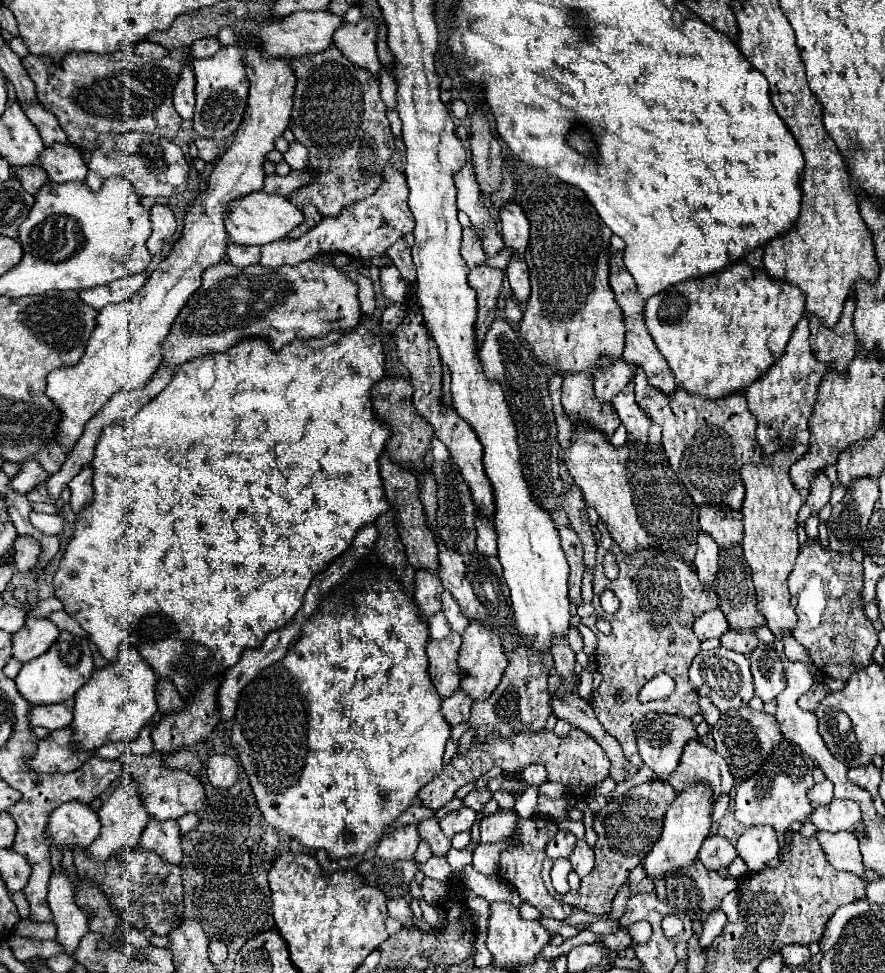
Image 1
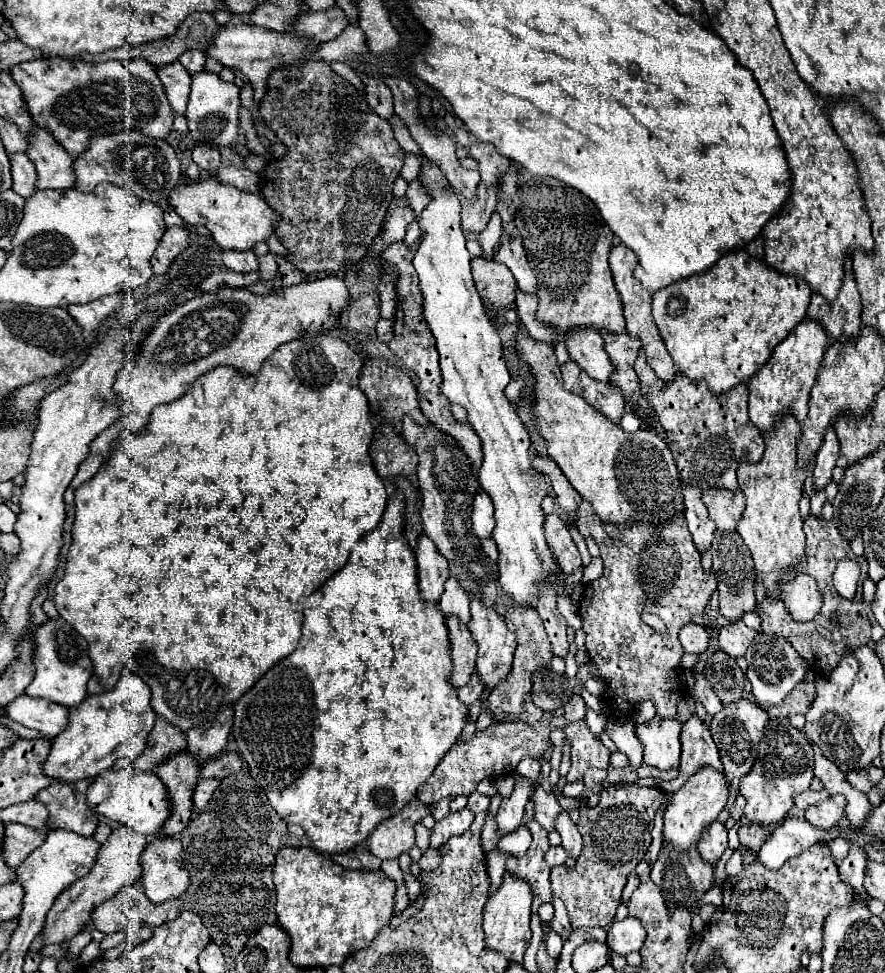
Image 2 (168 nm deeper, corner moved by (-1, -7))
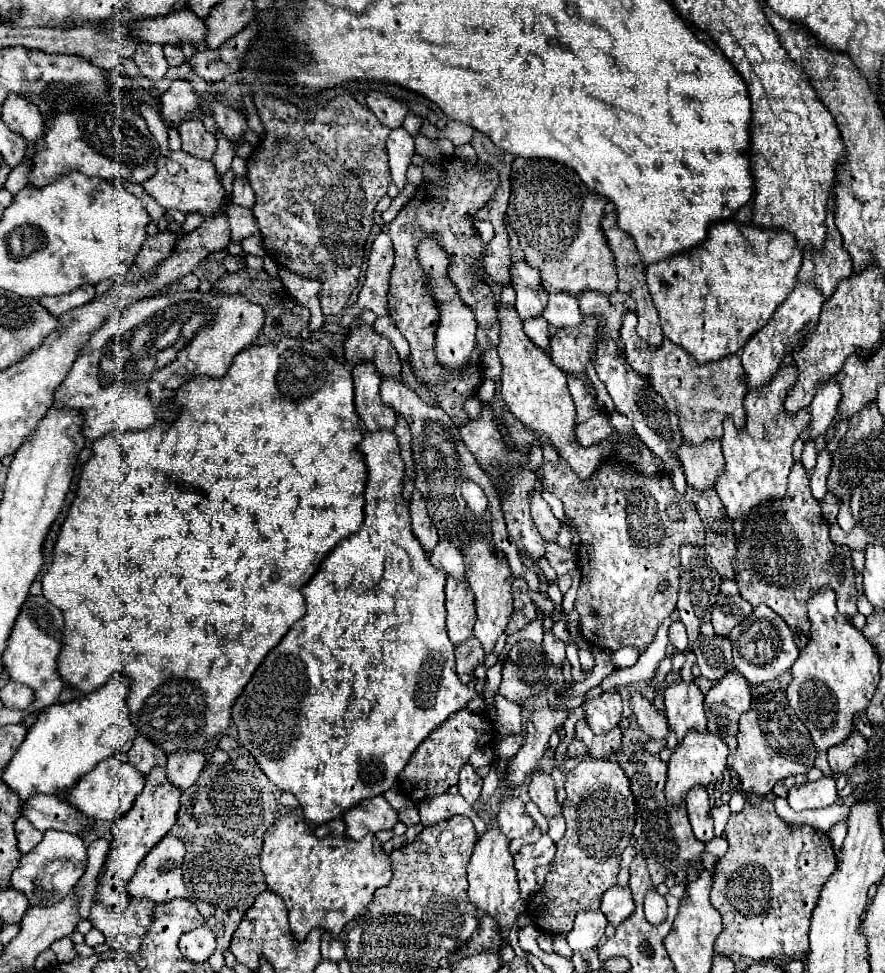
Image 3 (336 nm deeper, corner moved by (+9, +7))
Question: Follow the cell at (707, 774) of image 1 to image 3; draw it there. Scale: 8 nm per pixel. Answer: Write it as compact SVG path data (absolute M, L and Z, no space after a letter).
M676 682L670 684L664 692L664 706L666 706L666 718L668 726L674 730L678 742L690 732L706 732L706 714L704 714L704 694L698 690L698 686Z

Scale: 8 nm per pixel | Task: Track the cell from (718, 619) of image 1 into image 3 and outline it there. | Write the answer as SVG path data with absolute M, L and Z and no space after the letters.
M680 620L672 622L672 626L668 628L668 640L674 648L678 648L680 652L686 650L686 644L688 644L688 638L686 638L686 628Z

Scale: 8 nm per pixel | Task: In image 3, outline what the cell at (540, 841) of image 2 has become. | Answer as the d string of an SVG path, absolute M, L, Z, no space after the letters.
M508 796L502 800L502 806L500 806L496 820L498 820L504 836L510 840L526 836L534 828L534 820L528 816L524 802L520 798L514 798L514 796Z

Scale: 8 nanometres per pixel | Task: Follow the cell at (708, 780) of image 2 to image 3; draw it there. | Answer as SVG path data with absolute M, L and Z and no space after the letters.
M688 732L688 736L676 746L676 750L670 756L668 762L668 780L664 794L672 804L680 804L686 800L686 794L694 786L714 786L720 784L724 778L726 770L726 758L728 758L728 748L722 742L722 738L712 736L712 734L700 734L700 732Z

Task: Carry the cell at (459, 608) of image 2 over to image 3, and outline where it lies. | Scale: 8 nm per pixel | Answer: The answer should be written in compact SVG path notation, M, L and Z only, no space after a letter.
M440 540L434 548L430 562L434 568L440 568L446 572L446 576L452 576L454 580L464 580L464 560L462 552L448 540Z

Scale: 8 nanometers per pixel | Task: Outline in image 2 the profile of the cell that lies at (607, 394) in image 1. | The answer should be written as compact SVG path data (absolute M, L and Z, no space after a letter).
M574 328L564 334L564 342L570 358L582 370L586 370L596 380L602 382L610 380L610 372L614 368L608 354L602 348L602 336L598 334L596 328L582 328L582 330Z

